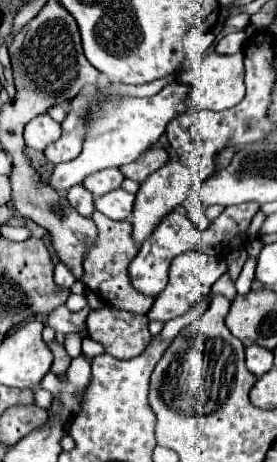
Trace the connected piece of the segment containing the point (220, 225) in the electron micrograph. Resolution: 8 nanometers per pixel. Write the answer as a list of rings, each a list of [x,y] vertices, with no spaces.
[[[246,202],[246,204],[236,204],[236,206],[226,206],[224,212],[210,224],[208,230],[198,230],[192,220],[186,216],[182,206],[176,206],[176,210],[172,210],[168,216],[164,216],[160,220],[160,224],[156,226],[156,232],[150,234],[150,238],[146,238],[146,242],[142,242],[138,256],[134,258],[134,262],[130,264],[130,280],[132,286],[136,290],[140,290],[146,296],[158,296],[166,284],[168,284],[168,268],[172,264],[172,260],[178,254],[184,252],[204,252],[210,256],[224,256],[228,244],[238,236],[244,234],[250,226],[252,216],[258,212],[260,204],[256,202]]]

